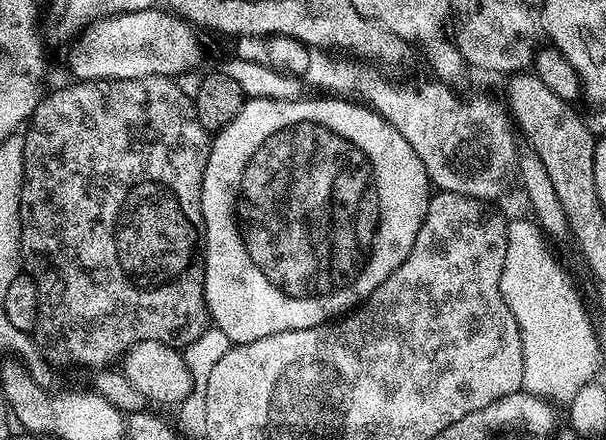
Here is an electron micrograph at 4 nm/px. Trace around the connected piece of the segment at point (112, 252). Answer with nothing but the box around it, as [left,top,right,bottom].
[20,75,211,369]

